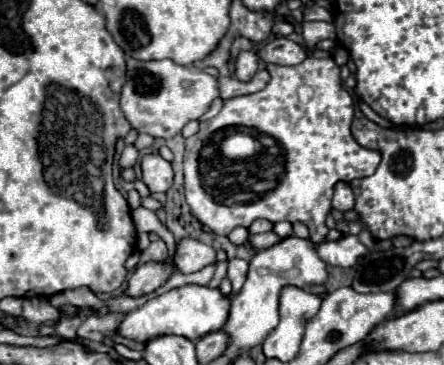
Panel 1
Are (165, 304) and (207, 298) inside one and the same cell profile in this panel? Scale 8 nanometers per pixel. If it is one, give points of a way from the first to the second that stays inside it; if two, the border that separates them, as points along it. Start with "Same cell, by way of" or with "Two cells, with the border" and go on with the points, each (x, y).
Same cell, by way of (174, 304), (201, 293)

